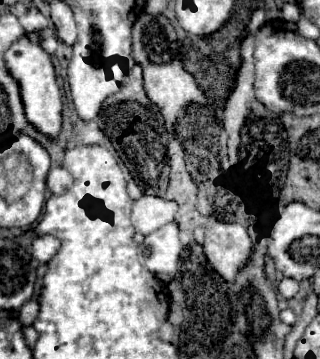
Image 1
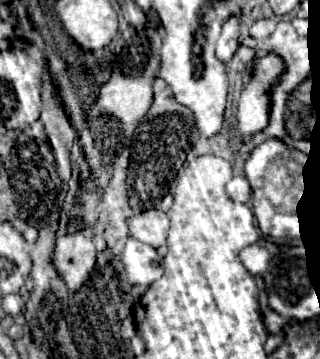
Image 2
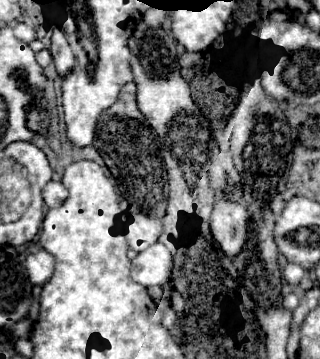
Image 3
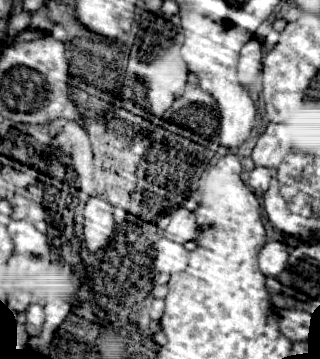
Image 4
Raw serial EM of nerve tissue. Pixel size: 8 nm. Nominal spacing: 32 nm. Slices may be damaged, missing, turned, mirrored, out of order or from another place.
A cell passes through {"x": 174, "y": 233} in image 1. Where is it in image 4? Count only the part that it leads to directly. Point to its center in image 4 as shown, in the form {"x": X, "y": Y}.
{"x": 172, "y": 258}

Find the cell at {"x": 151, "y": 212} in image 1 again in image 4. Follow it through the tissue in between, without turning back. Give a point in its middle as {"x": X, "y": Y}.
{"x": 182, "y": 224}

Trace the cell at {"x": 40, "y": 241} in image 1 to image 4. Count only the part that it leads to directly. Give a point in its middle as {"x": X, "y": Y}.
{"x": 271, "y": 259}

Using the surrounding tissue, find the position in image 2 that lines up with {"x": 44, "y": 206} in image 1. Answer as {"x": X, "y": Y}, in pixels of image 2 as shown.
{"x": 254, "y": 215}

